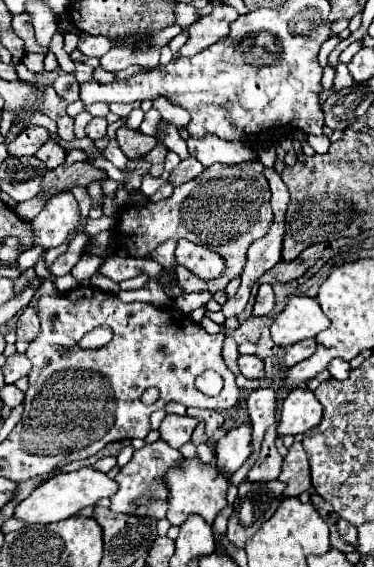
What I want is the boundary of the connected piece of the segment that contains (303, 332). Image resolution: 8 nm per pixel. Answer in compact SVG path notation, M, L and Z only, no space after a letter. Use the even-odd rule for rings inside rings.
M292 297L286 309L274 319L270 333L272 341L280 347L294 345L302 339L316 337L318 331L328 327L330 319L322 313L316 299L310 297Z

